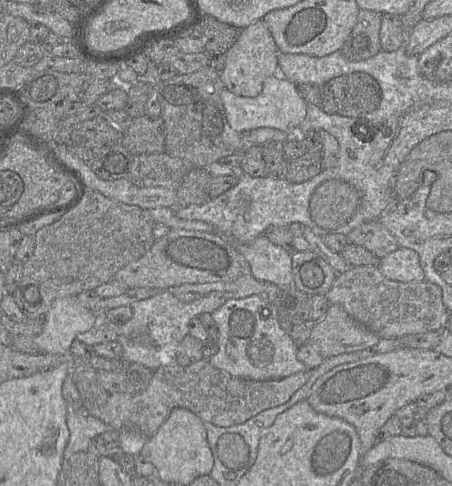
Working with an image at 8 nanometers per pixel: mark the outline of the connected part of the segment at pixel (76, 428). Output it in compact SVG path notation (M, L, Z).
M68 408L66 423L69 440L64 450L64 458L76 452L87 452L90 441L110 428L101 419L84 412Z

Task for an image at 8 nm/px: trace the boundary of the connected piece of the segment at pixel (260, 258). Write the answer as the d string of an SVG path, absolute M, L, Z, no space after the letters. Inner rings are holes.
M265 235L246 244L235 242L234 246L246 259L250 273L256 279L278 287L294 285L292 255Z

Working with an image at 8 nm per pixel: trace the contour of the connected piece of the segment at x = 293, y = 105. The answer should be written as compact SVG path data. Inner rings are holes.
M279 73L265 79L262 91L256 97L237 96L224 88L221 100L230 127L240 133L257 128L274 128L286 133L297 133L298 126L307 113L307 103L298 92L298 86Z

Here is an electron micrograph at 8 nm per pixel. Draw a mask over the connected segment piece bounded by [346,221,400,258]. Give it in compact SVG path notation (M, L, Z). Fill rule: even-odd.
M369 221L346 234L348 244L362 246L382 258L400 246L392 234L379 222Z

